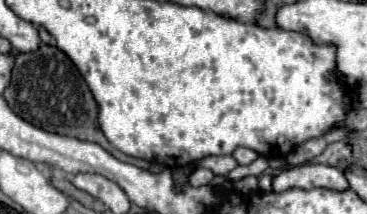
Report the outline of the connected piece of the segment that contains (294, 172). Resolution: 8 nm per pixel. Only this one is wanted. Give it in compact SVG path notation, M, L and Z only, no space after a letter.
M306 163L306 165L284 169L272 177L272 189L276 193L286 191L290 187L300 187L300 189L326 187L326 189L340 191L340 189L348 189L348 181L346 181L344 173L332 165Z

